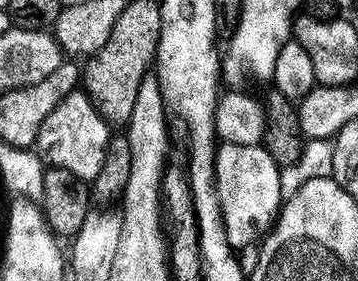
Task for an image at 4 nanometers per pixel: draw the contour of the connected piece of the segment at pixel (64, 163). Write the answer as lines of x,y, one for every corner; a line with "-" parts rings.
89,94
69,95
57,108
52,122
45,136
46,151
50,154
51,168
59,167
68,173
72,173
78,179
83,179
88,184
102,178
102,172
106,170
106,156
112,146
111,124
107,123
102,112
94,106

